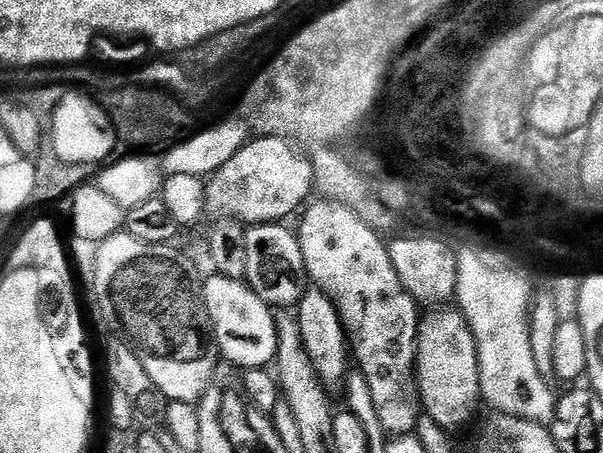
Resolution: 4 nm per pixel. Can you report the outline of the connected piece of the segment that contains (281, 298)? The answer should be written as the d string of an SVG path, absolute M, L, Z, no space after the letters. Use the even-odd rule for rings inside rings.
M283 222L257 223L247 228L246 282L273 309L292 309L309 290L308 270L302 257L300 236Z

